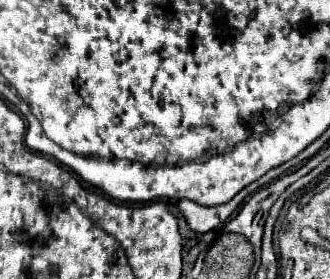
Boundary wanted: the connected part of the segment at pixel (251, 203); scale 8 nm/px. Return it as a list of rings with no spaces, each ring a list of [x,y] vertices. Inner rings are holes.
[[[295,171],[282,176],[277,179],[277,181],[273,181],[273,183],[269,183],[267,187],[259,189],[257,193],[253,193],[251,199],[245,203],[247,209],[241,209],[241,211],[231,219],[231,221],[233,221],[231,225],[229,225],[229,221],[227,221],[225,231],[235,231],[235,233],[245,235],[245,237],[255,245],[255,251],[259,251],[259,247],[261,247],[261,253],[263,253],[261,237],[263,237],[263,225],[265,225],[265,219],[267,219],[267,215],[269,215],[269,209],[271,209],[271,205],[277,201],[277,197],[299,178],[301,177],[299,177],[297,171]]]

